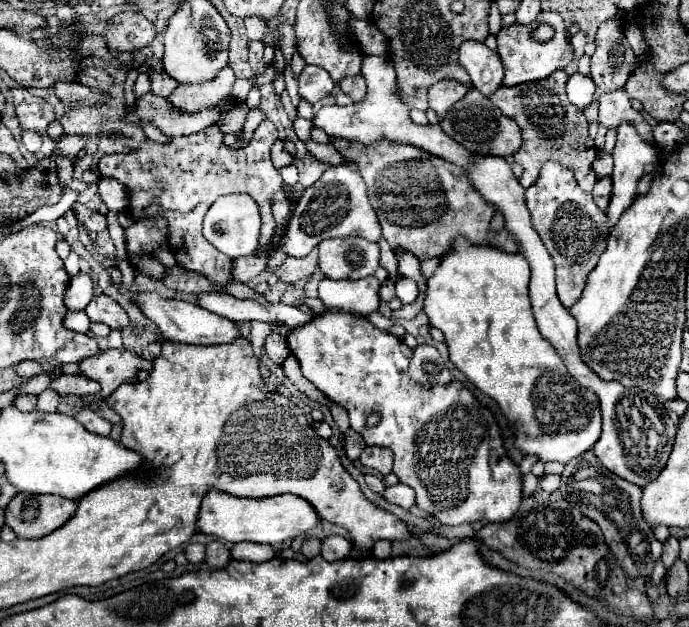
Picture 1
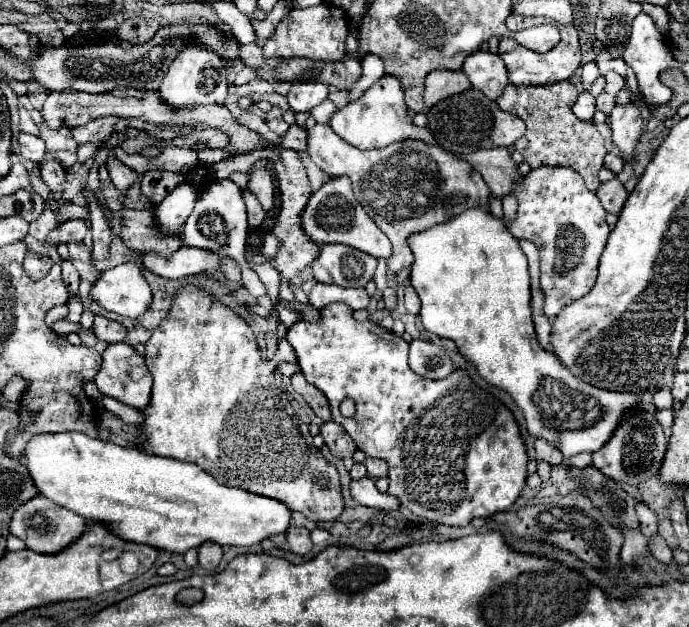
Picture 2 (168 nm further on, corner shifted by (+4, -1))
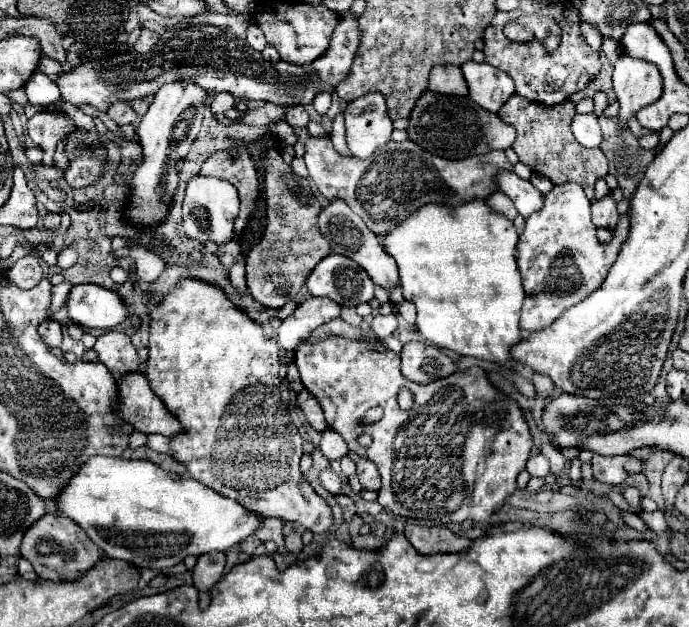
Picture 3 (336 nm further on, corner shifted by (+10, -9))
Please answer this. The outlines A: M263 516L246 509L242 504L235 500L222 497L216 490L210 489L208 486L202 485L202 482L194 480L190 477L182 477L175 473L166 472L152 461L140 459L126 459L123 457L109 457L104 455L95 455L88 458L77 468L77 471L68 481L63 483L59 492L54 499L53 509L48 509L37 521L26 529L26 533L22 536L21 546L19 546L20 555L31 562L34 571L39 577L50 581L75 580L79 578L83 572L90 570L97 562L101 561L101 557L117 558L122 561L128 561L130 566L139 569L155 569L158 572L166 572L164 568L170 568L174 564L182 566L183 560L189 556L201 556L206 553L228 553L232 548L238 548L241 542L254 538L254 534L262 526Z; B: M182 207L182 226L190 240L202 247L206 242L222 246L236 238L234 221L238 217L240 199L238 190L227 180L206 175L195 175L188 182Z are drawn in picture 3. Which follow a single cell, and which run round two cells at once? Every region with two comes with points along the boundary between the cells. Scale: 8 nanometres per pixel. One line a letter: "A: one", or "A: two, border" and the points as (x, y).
A: two, border (52, 509), (69, 517), (104, 555)
B: one

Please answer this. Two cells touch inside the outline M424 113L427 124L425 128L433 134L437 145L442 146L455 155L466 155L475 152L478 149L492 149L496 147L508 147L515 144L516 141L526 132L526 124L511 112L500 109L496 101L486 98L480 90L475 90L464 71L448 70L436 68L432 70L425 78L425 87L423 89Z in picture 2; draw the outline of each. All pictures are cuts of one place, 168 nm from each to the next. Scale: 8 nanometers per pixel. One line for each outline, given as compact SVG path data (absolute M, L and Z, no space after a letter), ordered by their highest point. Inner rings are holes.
M436 68L425 78L423 89L424 110L432 108L436 103L460 94L472 87L470 80L464 71Z
M470 87L460 94L449 96L424 110L425 128L433 134L437 145L455 155L466 155L478 149L508 147L526 132L526 124L511 112L500 109L496 101L486 98L480 90Z

